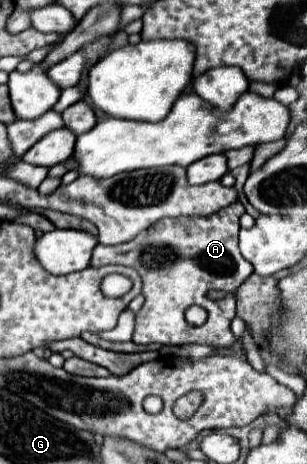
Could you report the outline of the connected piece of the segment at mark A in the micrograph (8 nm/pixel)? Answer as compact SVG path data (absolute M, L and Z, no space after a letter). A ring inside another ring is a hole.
M237 201L209 217L161 219L129 243L99 243L93 249L91 267L125 265L141 275L141 295L145 297L145 303L135 313L133 343L209 343L215 347L227 347L237 341L231 333L231 321L235 317L235 291L253 273L253 265L241 257L237 247L239 217L243 213L245 209ZM211 291L223 291L225 297L209 299ZM191 305L199 305L209 313L209 321L205 321L205 325L191 327L185 321L183 313Z

